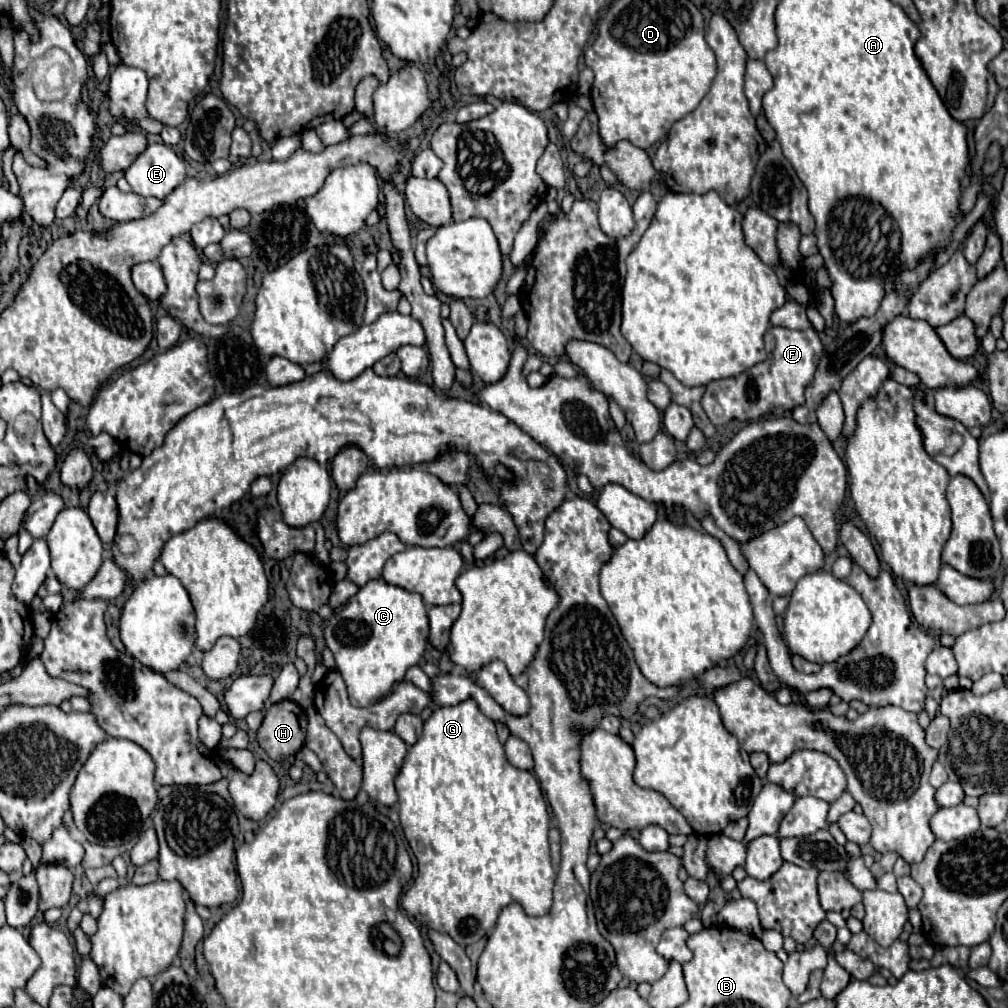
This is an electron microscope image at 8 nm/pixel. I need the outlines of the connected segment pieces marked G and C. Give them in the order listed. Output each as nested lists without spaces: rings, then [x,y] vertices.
[[[464,700],[456,706],[438,706],[432,716],[424,722],[424,732],[418,738],[416,744],[412,744],[408,748],[408,754],[402,762],[402,768],[396,774],[396,790],[398,790],[398,804],[400,804],[400,824],[404,830],[406,840],[410,842],[410,850],[416,856],[418,862],[418,876],[414,880],[414,884],[408,888],[408,892],[404,892],[402,896],[402,906],[404,910],[414,916],[420,924],[430,926],[438,932],[446,932],[454,942],[458,942],[460,946],[468,946],[478,942],[482,936],[486,936],[494,924],[496,918],[500,914],[500,910],[512,902],[518,902],[524,906],[524,910],[530,916],[542,916],[550,910],[552,906],[552,888],[554,888],[554,880],[556,880],[556,872],[552,868],[552,860],[550,860],[550,846],[548,846],[548,828],[550,828],[550,818],[548,818],[548,808],[540,790],[538,780],[534,778],[532,772],[528,770],[518,770],[514,768],[506,756],[504,756],[504,748],[496,738],[496,726],[490,718],[486,718],[484,714],[480,716],[478,704],[474,700]]]
[[[368,580],[346,606],[334,610],[324,628],[326,646],[332,650],[336,668],[340,670],[350,702],[354,706],[370,706],[384,698],[408,668],[416,666],[426,650],[428,616],[420,594],[406,592],[378,580]]]

